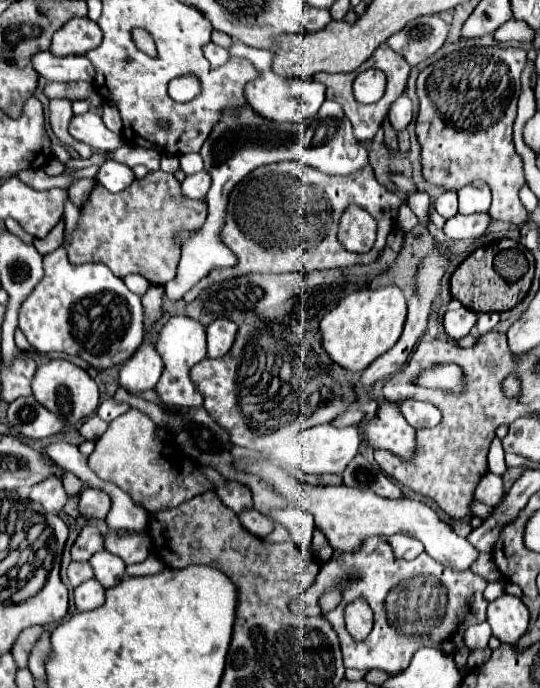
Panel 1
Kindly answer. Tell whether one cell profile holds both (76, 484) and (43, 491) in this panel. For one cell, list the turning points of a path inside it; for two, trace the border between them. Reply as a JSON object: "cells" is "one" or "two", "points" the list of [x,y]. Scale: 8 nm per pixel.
{"cells":"two","points":[[61,477],[64,490],[66,491],[66,494],[69,497]]}

